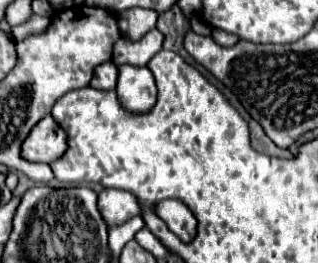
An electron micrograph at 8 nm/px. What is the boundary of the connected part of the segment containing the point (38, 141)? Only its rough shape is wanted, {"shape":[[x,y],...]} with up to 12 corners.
{"shape":[[52,116],[22,142],[28,162],[54,162],[66,152],[66,134]]}

